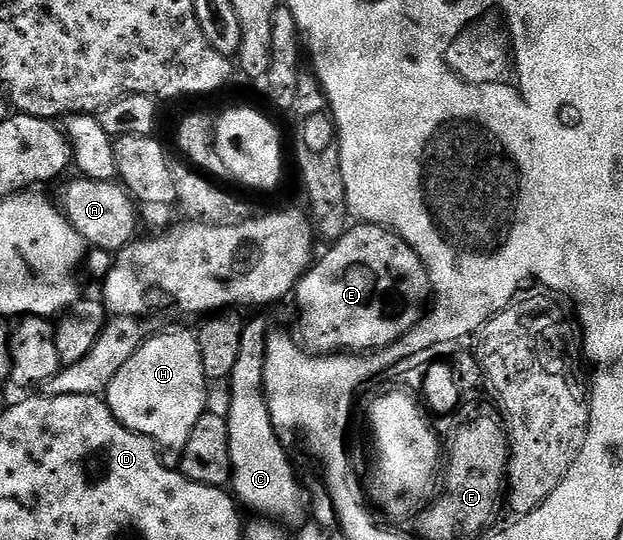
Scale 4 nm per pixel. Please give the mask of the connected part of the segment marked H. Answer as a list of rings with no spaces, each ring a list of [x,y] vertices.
[[[180,330],[177,334],[153,333],[122,364],[106,391],[106,401],[112,415],[135,434],[150,438],[165,453],[165,466],[179,467],[180,451],[186,448],[194,424],[206,413],[208,379],[204,377],[200,363],[197,335]]]

